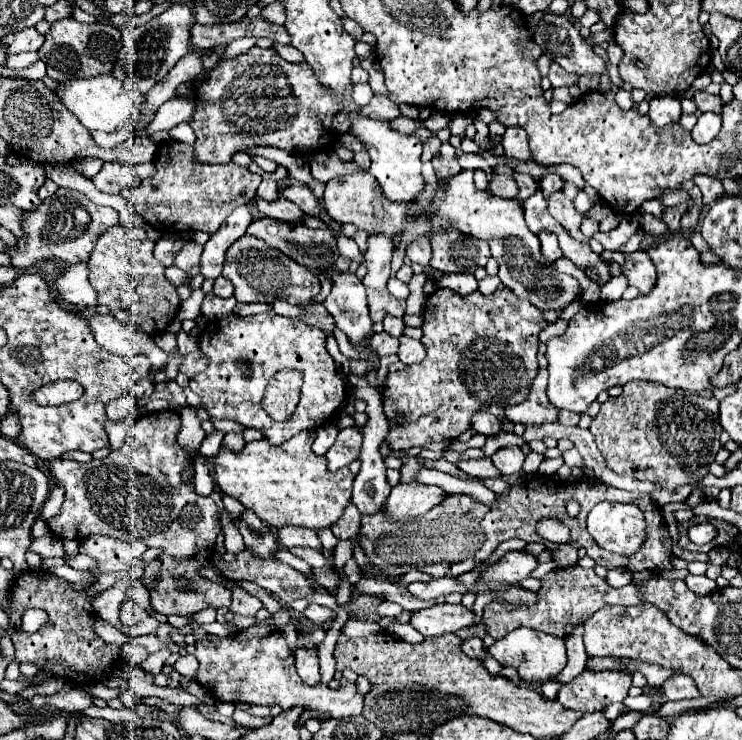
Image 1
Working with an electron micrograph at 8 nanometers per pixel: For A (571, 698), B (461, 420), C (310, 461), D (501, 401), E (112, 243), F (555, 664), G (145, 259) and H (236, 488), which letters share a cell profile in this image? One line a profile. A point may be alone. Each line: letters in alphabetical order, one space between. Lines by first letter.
A
B D
C H
E G
F

